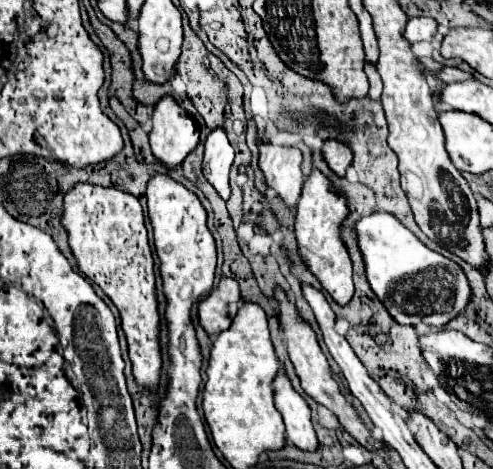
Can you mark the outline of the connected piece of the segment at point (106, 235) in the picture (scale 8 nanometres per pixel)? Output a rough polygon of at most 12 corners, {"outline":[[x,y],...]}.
{"outline":[[78,184],[64,228],[120,312],[132,372],[162,358],[154,260],[138,198]]}

